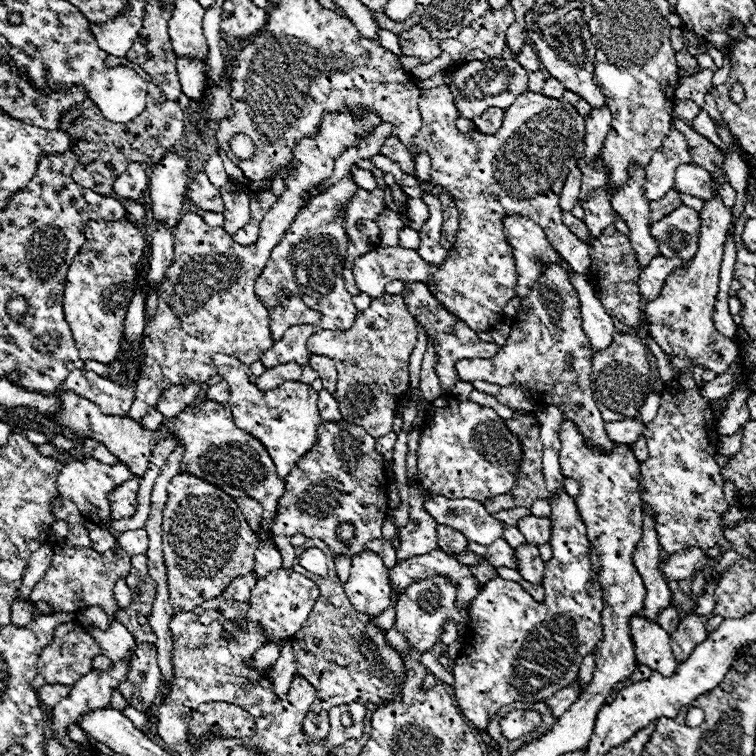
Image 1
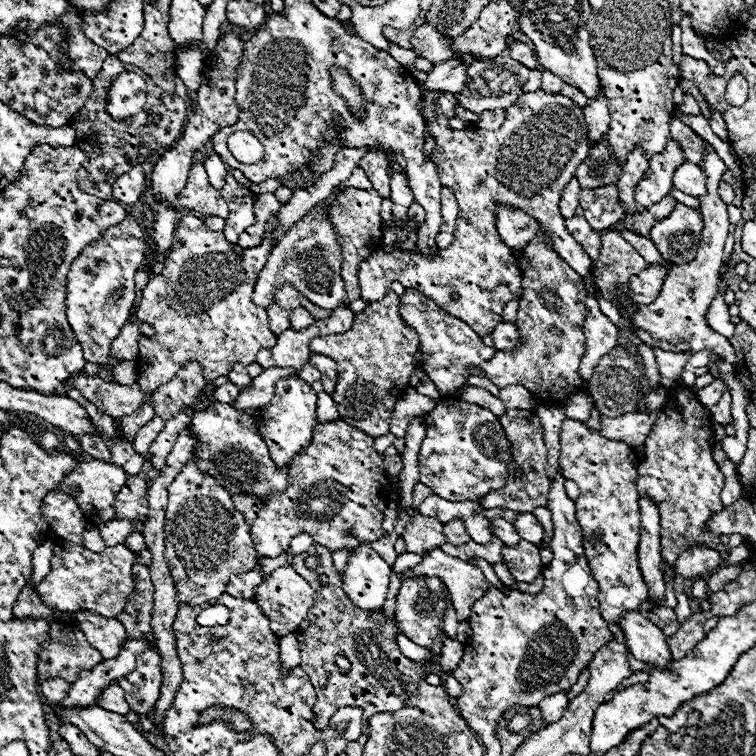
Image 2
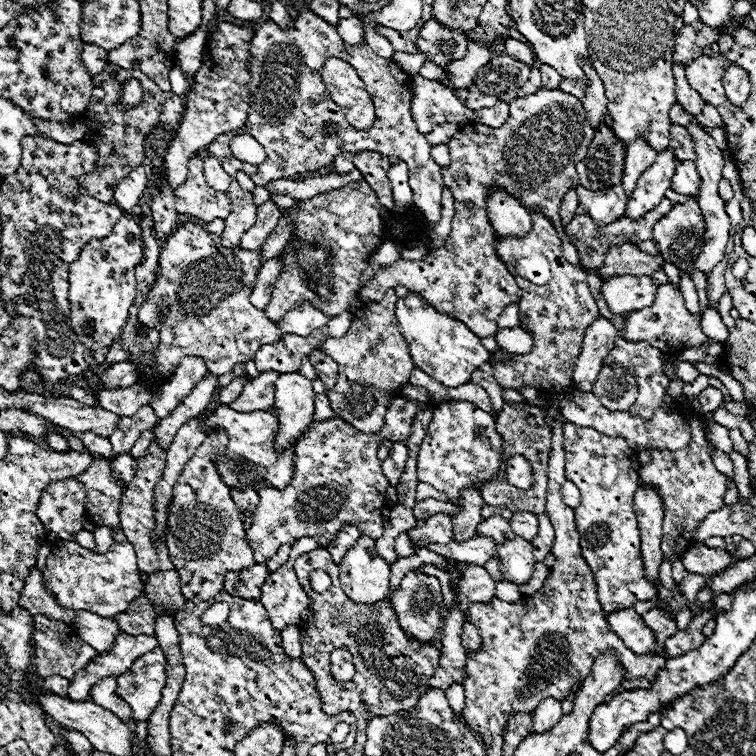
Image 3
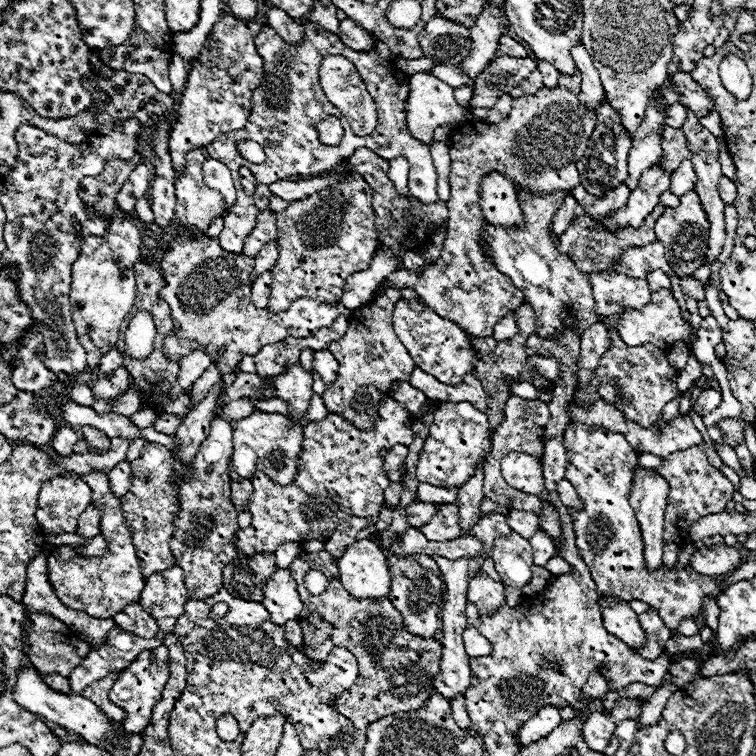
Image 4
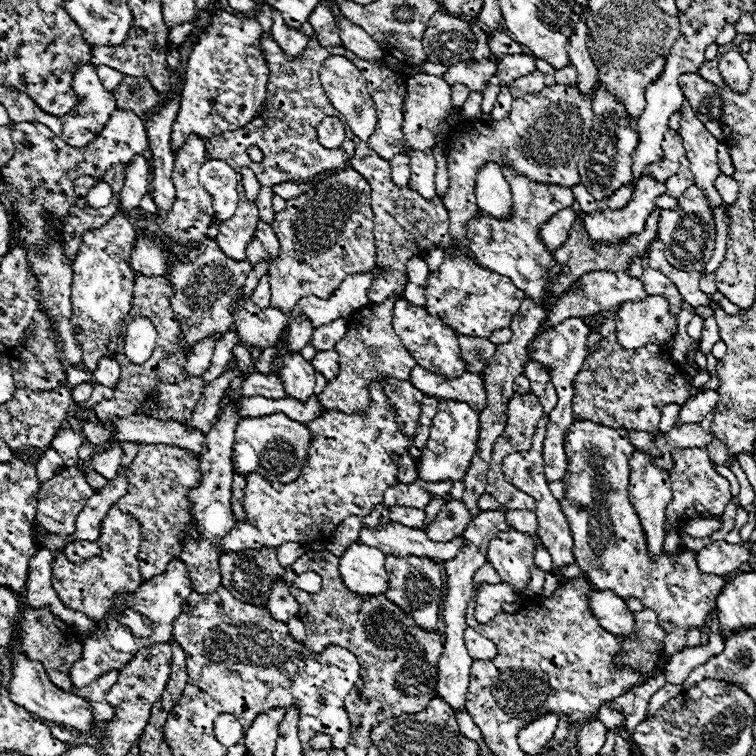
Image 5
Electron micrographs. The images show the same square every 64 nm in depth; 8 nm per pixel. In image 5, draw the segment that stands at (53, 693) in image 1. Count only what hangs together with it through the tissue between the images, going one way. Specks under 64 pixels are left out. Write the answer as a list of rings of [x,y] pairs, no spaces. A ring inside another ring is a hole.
[[[48,670],[48,678],[64,692],[70,692],[72,690],[72,680],[68,674],[60,674],[58,670]]]

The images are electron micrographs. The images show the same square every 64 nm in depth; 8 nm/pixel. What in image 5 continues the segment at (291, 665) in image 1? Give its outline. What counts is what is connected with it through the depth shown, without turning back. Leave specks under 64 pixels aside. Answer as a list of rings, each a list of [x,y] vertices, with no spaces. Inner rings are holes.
[[[290,618],[290,620],[286,622],[286,626],[288,626],[292,638],[296,638],[298,642],[304,642],[304,638],[306,638],[306,628],[304,628],[304,624],[302,624],[298,618]]]

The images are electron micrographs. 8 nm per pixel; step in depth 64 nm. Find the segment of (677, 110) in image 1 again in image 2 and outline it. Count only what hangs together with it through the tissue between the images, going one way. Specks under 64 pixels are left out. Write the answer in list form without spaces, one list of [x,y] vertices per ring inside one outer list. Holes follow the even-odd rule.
[[[690,92],[684,94],[684,100],[682,100],[682,104],[678,104],[678,110],[682,114],[690,114],[690,116],[698,116],[700,114],[700,106],[698,106],[696,98]]]

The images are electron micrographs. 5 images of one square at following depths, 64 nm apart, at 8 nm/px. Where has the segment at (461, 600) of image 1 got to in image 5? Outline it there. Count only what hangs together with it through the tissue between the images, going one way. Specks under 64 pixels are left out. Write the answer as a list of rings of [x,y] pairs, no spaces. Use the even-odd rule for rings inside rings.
[[[482,584],[480,590],[476,592],[476,620],[478,622],[486,622],[490,620],[494,614],[500,612],[500,606],[504,602],[512,604],[516,602],[516,590],[508,584]]]

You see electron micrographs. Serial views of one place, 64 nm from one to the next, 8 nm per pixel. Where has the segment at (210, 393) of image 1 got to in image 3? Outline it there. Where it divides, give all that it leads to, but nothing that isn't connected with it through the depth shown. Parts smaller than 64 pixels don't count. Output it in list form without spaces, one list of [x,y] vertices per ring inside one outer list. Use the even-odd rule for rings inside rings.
[[[240,376],[240,378],[234,378],[228,386],[220,388],[220,392],[218,392],[218,400],[220,400],[222,404],[230,404],[230,402],[234,402],[234,400],[242,394],[242,390],[244,390],[246,382],[250,382],[250,380],[252,380],[250,376]]]

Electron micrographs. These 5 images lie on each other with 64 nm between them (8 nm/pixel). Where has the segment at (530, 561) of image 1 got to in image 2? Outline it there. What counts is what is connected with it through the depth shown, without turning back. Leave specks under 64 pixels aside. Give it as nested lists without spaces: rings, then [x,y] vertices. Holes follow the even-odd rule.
[[[526,540],[516,546],[504,546],[504,564],[516,582],[532,582],[542,568],[538,548]]]

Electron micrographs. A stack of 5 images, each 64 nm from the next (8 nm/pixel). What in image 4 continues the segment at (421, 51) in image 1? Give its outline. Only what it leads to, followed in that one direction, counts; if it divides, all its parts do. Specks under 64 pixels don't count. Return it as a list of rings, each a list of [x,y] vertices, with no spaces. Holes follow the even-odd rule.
[[[436,14],[420,32],[420,46],[424,56],[436,64],[458,64],[470,54],[472,38],[464,24],[448,22]]]

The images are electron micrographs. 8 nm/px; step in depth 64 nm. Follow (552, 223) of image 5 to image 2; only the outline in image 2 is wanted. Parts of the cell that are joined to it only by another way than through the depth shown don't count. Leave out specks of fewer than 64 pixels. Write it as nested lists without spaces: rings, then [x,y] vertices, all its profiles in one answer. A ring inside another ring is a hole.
[[[570,180],[570,184],[564,188],[562,192],[562,200],[560,200],[560,212],[564,218],[572,218],[574,210],[578,208],[578,192],[580,192],[580,184],[578,180]]]

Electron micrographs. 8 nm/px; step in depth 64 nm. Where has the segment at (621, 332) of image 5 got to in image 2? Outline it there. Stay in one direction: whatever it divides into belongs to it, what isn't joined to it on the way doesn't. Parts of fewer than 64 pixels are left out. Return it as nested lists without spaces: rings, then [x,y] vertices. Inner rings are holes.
[[[706,144],[700,168],[706,174],[706,190],[708,190],[704,196],[700,196],[700,214],[704,218],[700,250],[692,262],[674,266],[672,272],[664,278],[664,284],[656,302],[648,306],[640,306],[630,320],[632,320],[634,330],[648,332],[650,338],[656,340],[654,346],[662,350],[672,350],[672,352],[698,352],[704,348],[716,350],[710,358],[710,366],[720,370],[720,373],[730,373],[736,371],[736,366],[726,362],[722,354],[734,354],[734,348],[730,346],[728,338],[712,332],[706,324],[706,308],[710,306],[710,302],[714,300],[718,292],[718,270],[724,260],[724,244],[730,232],[728,210],[726,210],[726,204],[718,196],[718,184],[722,180],[722,172],[726,170],[726,164],[720,160],[714,146]]]

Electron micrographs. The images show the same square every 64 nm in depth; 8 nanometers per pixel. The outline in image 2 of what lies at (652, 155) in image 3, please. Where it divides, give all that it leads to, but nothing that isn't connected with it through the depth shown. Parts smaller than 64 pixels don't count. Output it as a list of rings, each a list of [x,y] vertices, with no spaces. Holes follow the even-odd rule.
[[[636,146],[632,154],[626,158],[626,164],[622,166],[618,186],[620,186],[620,202],[626,208],[626,214],[636,214],[636,202],[634,202],[634,190],[636,184],[642,180],[644,172],[648,170],[648,158],[644,156],[642,146]]]

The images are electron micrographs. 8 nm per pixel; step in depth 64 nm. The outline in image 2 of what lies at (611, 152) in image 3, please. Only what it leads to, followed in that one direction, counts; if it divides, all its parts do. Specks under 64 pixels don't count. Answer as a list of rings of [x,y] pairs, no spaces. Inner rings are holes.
[[[606,138],[590,146],[586,160],[578,166],[576,178],[582,188],[600,188],[618,182],[618,160]]]

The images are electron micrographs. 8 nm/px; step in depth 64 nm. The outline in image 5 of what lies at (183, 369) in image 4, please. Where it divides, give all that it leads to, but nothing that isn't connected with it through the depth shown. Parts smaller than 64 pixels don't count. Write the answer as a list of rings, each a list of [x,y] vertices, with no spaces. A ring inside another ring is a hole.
[[[214,334],[214,338],[202,338],[190,352],[188,356],[188,362],[184,366],[184,370],[188,374],[204,374],[206,368],[210,366],[210,360],[212,360],[212,352],[214,352],[214,346],[218,344],[218,336]]]

